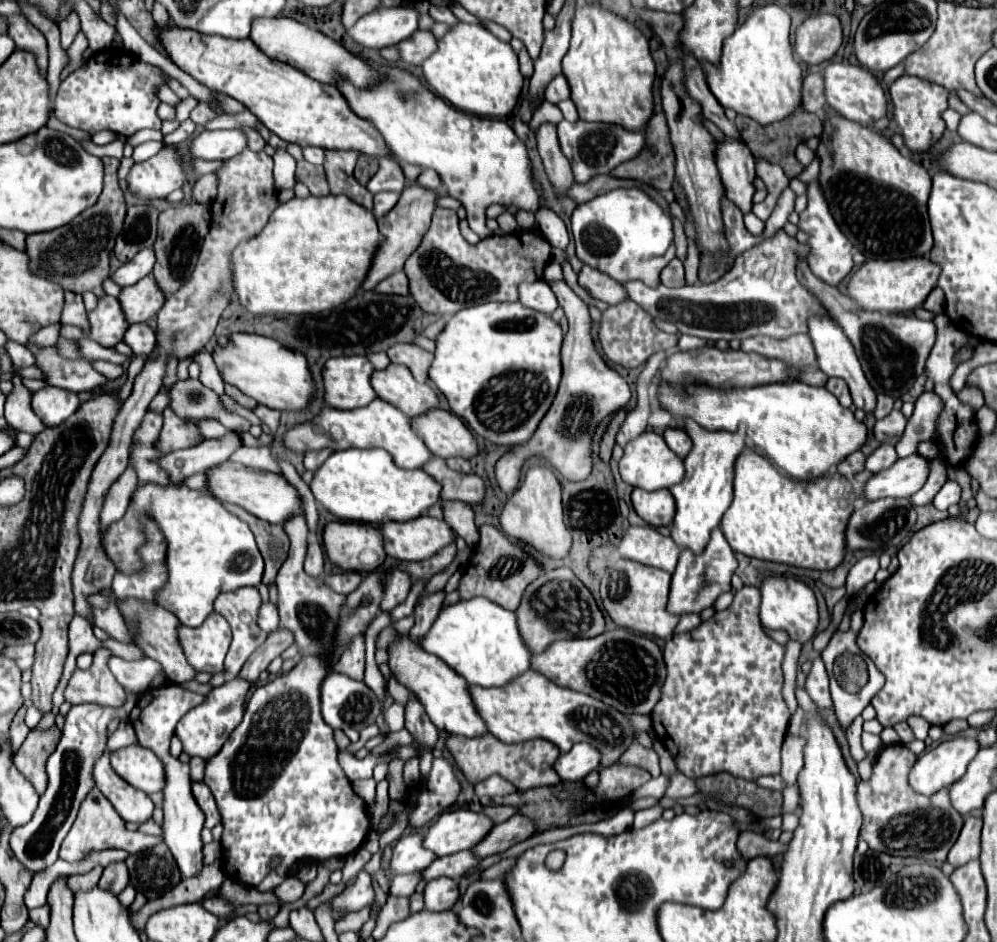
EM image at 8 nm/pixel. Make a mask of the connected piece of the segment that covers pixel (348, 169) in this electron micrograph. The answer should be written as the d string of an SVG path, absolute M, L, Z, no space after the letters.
M327 150L327 160L325 160L325 172L327 180L331 186L331 194L345 194L359 206L373 210L373 194L365 186L361 186L355 176L353 168L359 158L357 152L335 152Z

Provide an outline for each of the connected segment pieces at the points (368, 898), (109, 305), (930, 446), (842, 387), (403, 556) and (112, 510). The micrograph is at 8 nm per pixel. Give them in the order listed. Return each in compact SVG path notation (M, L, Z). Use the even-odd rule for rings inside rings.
M361 870L351 886L347 886L341 894L337 894L331 900L331 910L333 910L333 920L337 922L341 914L349 914L353 910L361 910L369 902L373 902L373 886L371 878L365 870Z
M101 296L97 308L87 312L87 318L89 330L61 324L61 336L71 340L93 340L105 348L113 348L117 342L123 340L123 334L129 328L125 316L121 316L121 306L113 296Z
M923 441L918 444L917 452L927 459L933 459L938 456L939 449L934 441Z
M829 378L827 390L829 390L831 394L837 396L839 404L841 404L843 408L849 408L849 406L851 406L851 394L849 394L849 388L847 388L847 384L845 384L841 378Z
M419 516L407 522L387 522L381 528L385 552L395 560L429 560L455 542L455 532L445 520Z
M129 468L127 472L123 472L109 488L109 492L105 494L107 498L103 500L103 508L101 508L101 528L99 528L99 536L105 536L107 526L111 526L113 522L121 520L125 516L125 510L129 506L131 494L137 486L137 476L135 472Z

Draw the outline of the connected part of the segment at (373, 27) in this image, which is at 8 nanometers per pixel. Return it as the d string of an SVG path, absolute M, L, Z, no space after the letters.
M411 6L377 8L361 16L347 34L365 48L385 48L409 38L417 30L419 14Z

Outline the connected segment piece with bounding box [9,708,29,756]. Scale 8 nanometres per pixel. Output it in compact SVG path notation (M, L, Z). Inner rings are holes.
M21 708L19 714L13 718L13 724L11 724L11 730L9 730L9 738L11 738L11 756L17 754L17 750L21 748L21 742L25 742L27 734L29 734L29 728L25 726L23 718L25 718L25 708Z

